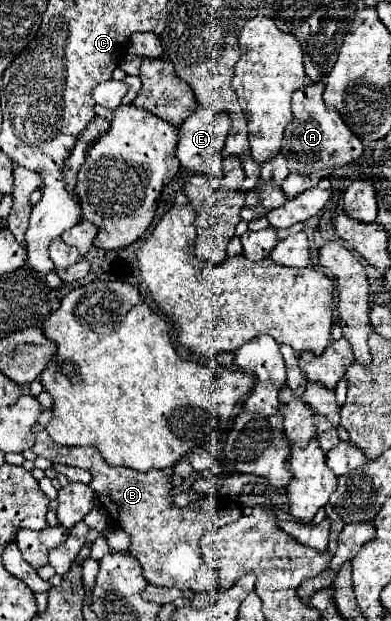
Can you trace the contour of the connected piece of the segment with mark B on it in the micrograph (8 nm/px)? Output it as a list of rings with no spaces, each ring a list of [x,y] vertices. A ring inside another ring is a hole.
[[[43,425],[33,427],[35,445],[31,447],[37,457],[45,457],[51,463],[83,467],[93,479],[89,487],[97,493],[99,501],[105,505],[115,523],[131,535],[129,553],[139,559],[143,575],[151,585],[157,587],[179,587],[191,591],[213,591],[217,587],[217,569],[211,569],[201,555],[201,537],[205,535],[205,525],[195,519],[195,503],[187,507],[175,507],[169,495],[169,477],[173,471],[135,471],[123,467],[111,467],[95,451],[95,447],[63,447],[57,445],[45,431]]]

